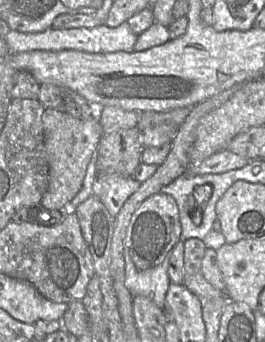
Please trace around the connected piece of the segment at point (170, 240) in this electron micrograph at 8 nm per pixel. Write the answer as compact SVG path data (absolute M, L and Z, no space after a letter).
M160 192L141 203L129 223L124 247L125 285L133 296L144 296L163 309L171 283L168 276L170 253L181 239L178 205L171 195Z

